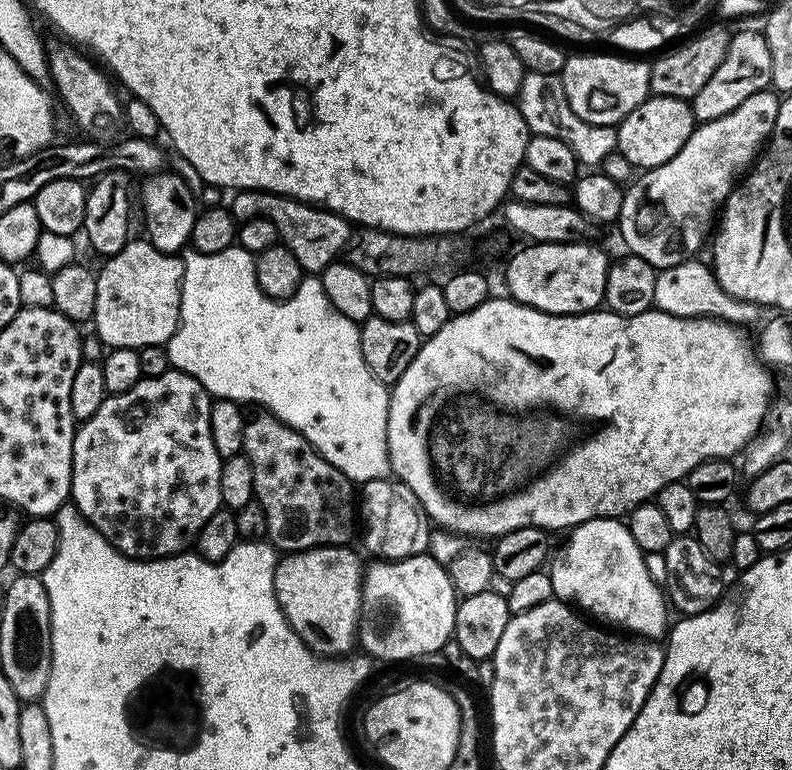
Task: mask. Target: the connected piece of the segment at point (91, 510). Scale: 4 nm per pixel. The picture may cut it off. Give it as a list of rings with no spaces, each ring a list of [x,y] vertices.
[[[169,370],[161,376],[141,378],[135,386],[123,392],[122,395],[106,396],[102,406],[98,406],[96,413],[77,427],[72,447],[71,503],[125,556],[130,556],[134,560],[161,560],[164,556],[177,555],[195,541],[201,526],[213,514],[221,511],[219,478],[222,461],[218,450],[214,450],[214,438],[210,434],[210,410],[213,403],[213,397],[208,395],[208,391],[197,382],[195,376],[187,376],[184,372]]]

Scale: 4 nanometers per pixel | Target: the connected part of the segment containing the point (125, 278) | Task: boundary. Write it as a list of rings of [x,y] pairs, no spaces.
[[[147,239],[134,240],[126,243],[120,252],[109,255],[104,260],[104,269],[99,269],[96,278],[98,298],[94,325],[96,324],[96,332],[100,335],[101,342],[108,344],[109,349],[139,350],[155,344],[164,346],[180,327],[180,295],[184,281],[184,260],[179,255],[156,249]]]

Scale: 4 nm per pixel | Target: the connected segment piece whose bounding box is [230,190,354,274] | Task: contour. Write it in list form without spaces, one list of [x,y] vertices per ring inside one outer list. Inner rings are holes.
[[[240,190],[233,196],[236,196],[233,198],[232,204],[230,200],[233,220],[243,222],[261,216],[274,222],[283,247],[292,252],[305,273],[319,274],[323,272],[324,267],[333,263],[339,257],[336,255],[347,244],[349,247],[350,241],[353,239],[353,225],[344,217],[339,216],[337,212],[329,212],[326,208],[304,204],[301,200],[294,200],[286,196],[278,196],[275,192]]]

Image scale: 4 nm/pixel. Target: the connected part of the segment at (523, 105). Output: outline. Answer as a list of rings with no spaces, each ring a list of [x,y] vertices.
[[[525,71],[518,93],[518,107],[529,133],[558,138],[562,142],[566,142],[566,146],[570,146],[570,150],[574,150],[577,161],[581,165],[601,165],[605,157],[617,151],[616,128],[582,122],[582,118],[578,118],[578,114],[574,114],[574,110],[570,110],[570,102],[566,102],[566,90],[559,76]]]

